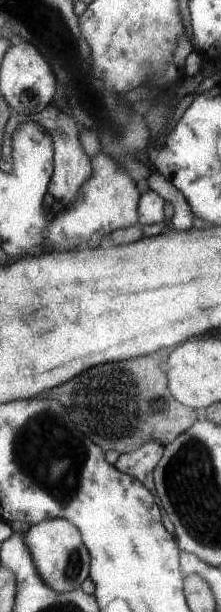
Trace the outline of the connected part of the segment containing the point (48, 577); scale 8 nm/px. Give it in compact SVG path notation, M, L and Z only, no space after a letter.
M50 518L32 525L25 534L25 540L37 564L38 573L54 591L66 593L78 589L89 577L92 569L89 548L78 526L67 519Z

